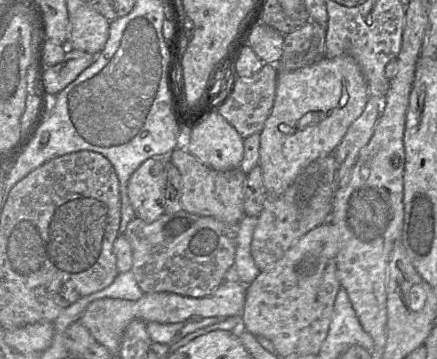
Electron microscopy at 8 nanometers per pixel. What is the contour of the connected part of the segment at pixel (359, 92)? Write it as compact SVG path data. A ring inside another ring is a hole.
M349 55L323 56L300 69L278 72L274 104L260 132L258 165L267 194L281 195L307 165L333 154L348 127L363 112L369 97L365 76Z

